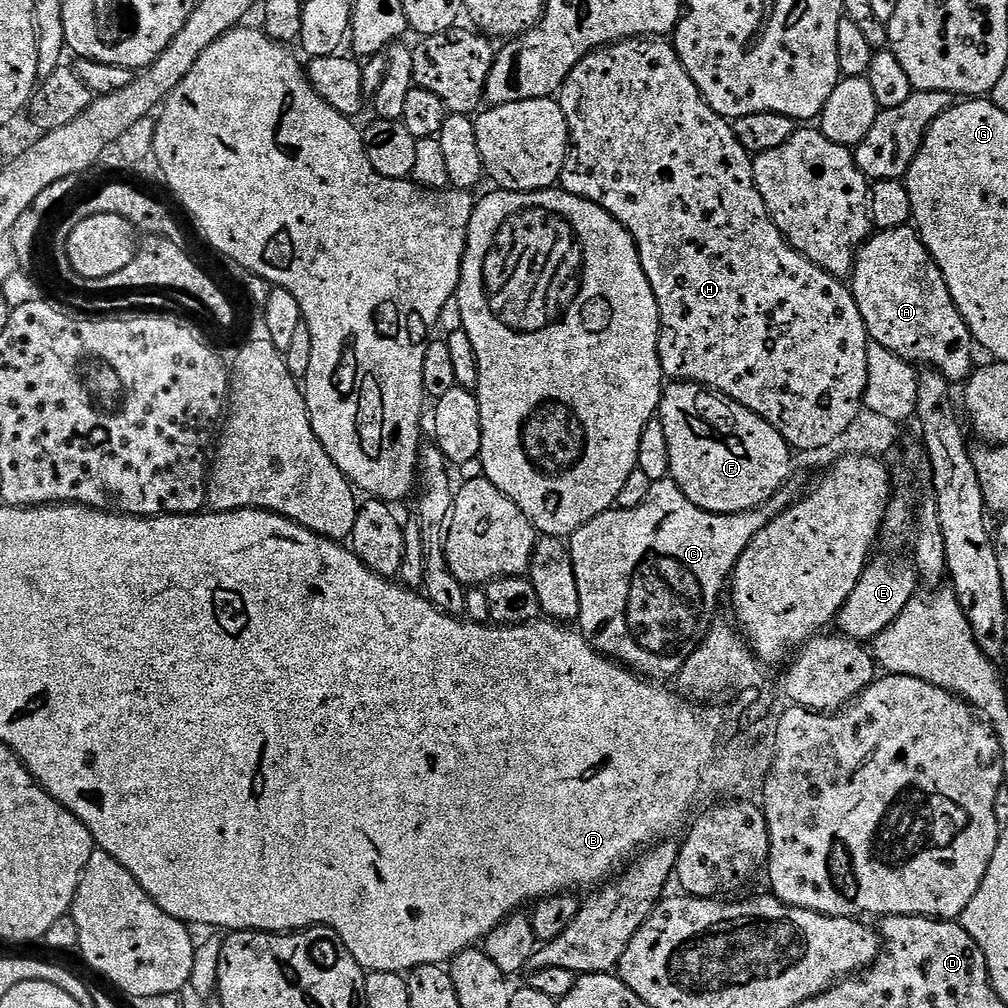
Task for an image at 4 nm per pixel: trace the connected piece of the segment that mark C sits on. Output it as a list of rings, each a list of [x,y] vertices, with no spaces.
[[[670,478],[653,480],[650,486],[650,494],[646,494],[646,502],[642,502],[642,506],[634,506],[633,508],[613,507],[611,510],[602,513],[601,516],[596,516],[590,522],[583,524],[577,532],[572,533],[570,547],[574,558],[574,578],[578,578],[578,602],[580,603],[578,630],[588,640],[588,645],[607,656],[608,659],[624,665],[625,668],[631,668],[633,672],[653,682],[668,682],[671,676],[672,679],[679,677],[682,666],[686,666],[686,658],[690,658],[690,654],[694,654],[696,647],[703,642],[706,634],[712,628],[713,619],[717,615],[716,607],[720,604],[720,595],[723,592],[725,595],[726,585],[736,568],[736,563],[742,558],[746,546],[750,546],[752,539],[775,516],[780,515],[790,505],[796,503],[798,491],[796,492],[794,484],[792,482],[785,484],[766,503],[760,505],[759,508],[752,509],[751,512],[718,514],[694,506],[694,502],[690,502],[690,498],[686,498],[686,494],[682,494],[682,490]]]

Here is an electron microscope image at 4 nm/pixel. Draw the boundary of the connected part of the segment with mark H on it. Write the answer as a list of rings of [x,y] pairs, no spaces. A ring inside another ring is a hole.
[[[637,38],[619,40],[606,48],[591,52],[582,62],[570,70],[566,82],[560,87],[558,103],[568,123],[568,157],[564,160],[559,187],[578,198],[586,198],[602,210],[606,210],[632,235],[642,262],[642,270],[654,290],[654,298],[660,311],[660,337],[658,338],[658,358],[665,377],[672,382],[703,384],[722,396],[729,396],[734,402],[746,406],[758,414],[782,438],[789,448],[802,454],[806,450],[826,447],[851,423],[855,422],[864,408],[864,395],[867,386],[867,348],[870,337],[862,322],[858,302],[852,297],[851,287],[841,277],[832,276],[807,260],[800,252],[795,252],[785,240],[784,235],[774,226],[758,194],[754,174],[753,157],[744,149],[742,142],[734,134],[732,124],[719,116],[705,102],[690,74],[682,66],[680,55],[675,47],[664,38]]]

